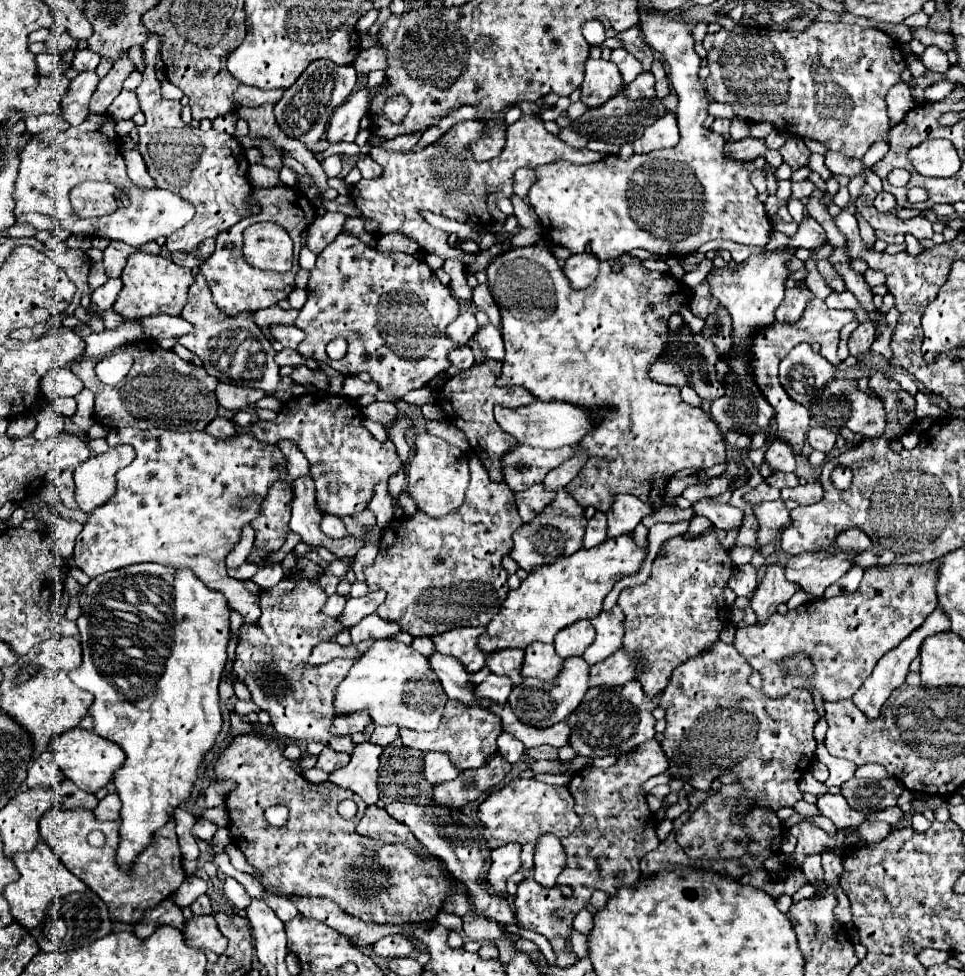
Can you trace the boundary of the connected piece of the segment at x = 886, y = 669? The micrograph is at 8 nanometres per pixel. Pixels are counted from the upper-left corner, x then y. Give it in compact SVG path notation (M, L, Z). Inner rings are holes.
M935 610L933 614L929 614L927 620L923 622L923 626L919 626L909 638L905 638L897 648L893 648L889 654L885 654L885 656L877 662L873 674L865 680L865 684L863 684L863 686L857 690L857 694L853 696L855 706L857 706L867 718L875 720L877 714L881 714L881 706L887 702L887 698L891 696L891 692L905 682L905 676L909 674L909 664L911 664L911 660L919 654L919 648L921 648L923 640L925 640L927 636L933 636L933 634L939 634L939 632L947 632L947 630L949 630L949 618L945 618L945 614L941 614L941 610Z

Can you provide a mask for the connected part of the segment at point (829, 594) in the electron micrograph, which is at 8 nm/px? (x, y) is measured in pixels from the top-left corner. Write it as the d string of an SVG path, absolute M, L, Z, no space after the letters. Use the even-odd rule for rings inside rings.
M853 566L841 580L837 580L833 586L829 586L825 590L825 598L833 598L833 596L839 596L843 592L853 592L859 588L859 568Z

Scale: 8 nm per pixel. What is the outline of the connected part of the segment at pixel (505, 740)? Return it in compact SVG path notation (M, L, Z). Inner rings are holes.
M503 732L503 734L497 736L497 746L499 746L499 754L501 754L507 762L511 762L511 764L519 762L519 758L521 758L523 752L525 752L525 746L523 746L515 736L511 736L511 734L507 734L507 732Z

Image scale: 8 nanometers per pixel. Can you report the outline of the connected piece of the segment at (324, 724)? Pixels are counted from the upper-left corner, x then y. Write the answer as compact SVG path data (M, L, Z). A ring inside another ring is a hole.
M293 576L281 580L277 586L269 590L263 590L259 598L261 598L261 612L263 612L261 622L257 622L257 626L241 626L241 640L237 644L235 664L233 664L235 676L247 684L253 702L271 716L271 726L275 728L277 734L289 740L321 742L333 748L335 752L353 754L355 744L351 738L337 738L329 734L329 726L333 722L333 694L337 690L337 682L341 682L341 678L345 678L345 674L349 672L349 666L353 666L353 660L333 660L329 664L315 666L315 668L305 664L315 644L323 640L331 640L331 636L345 630L335 618L329 618L321 612L321 606L327 602L325 590L309 578Z

